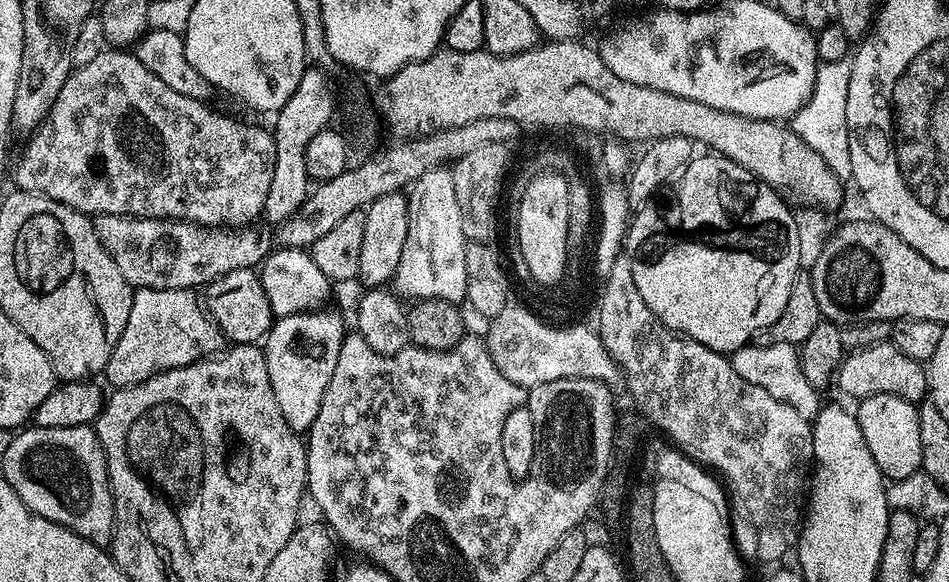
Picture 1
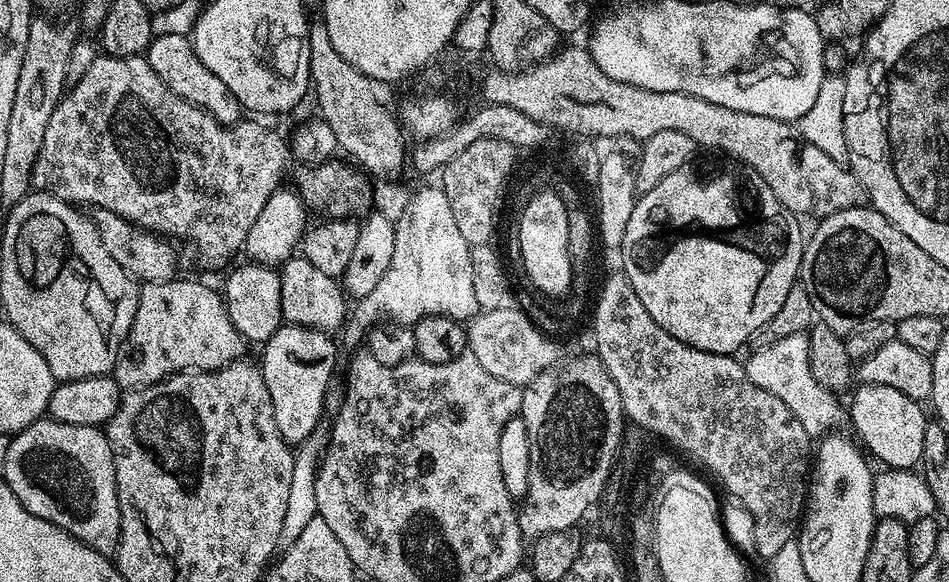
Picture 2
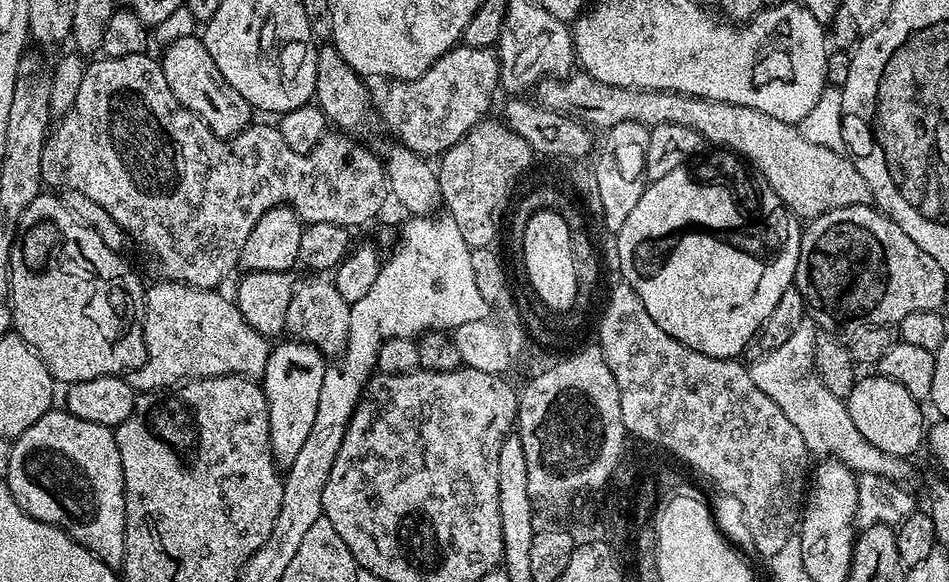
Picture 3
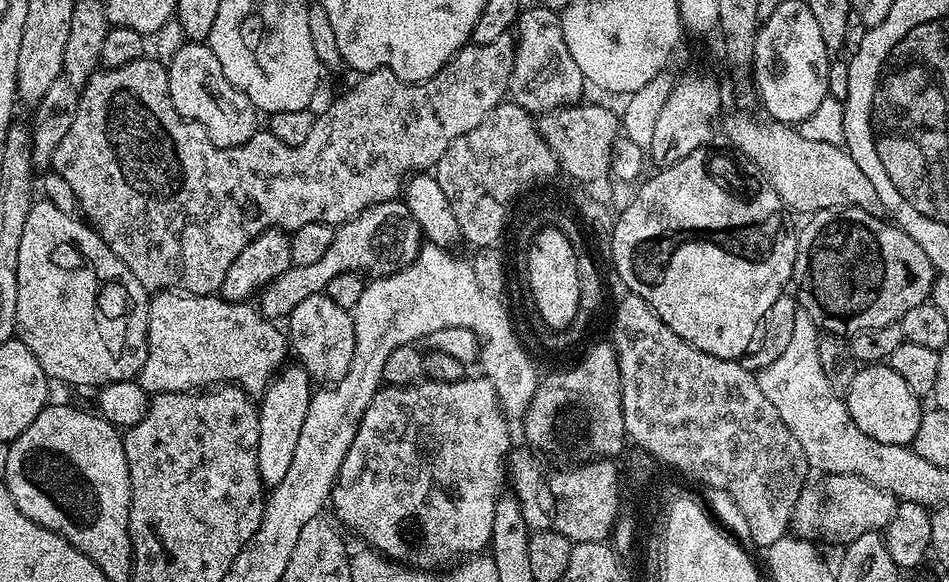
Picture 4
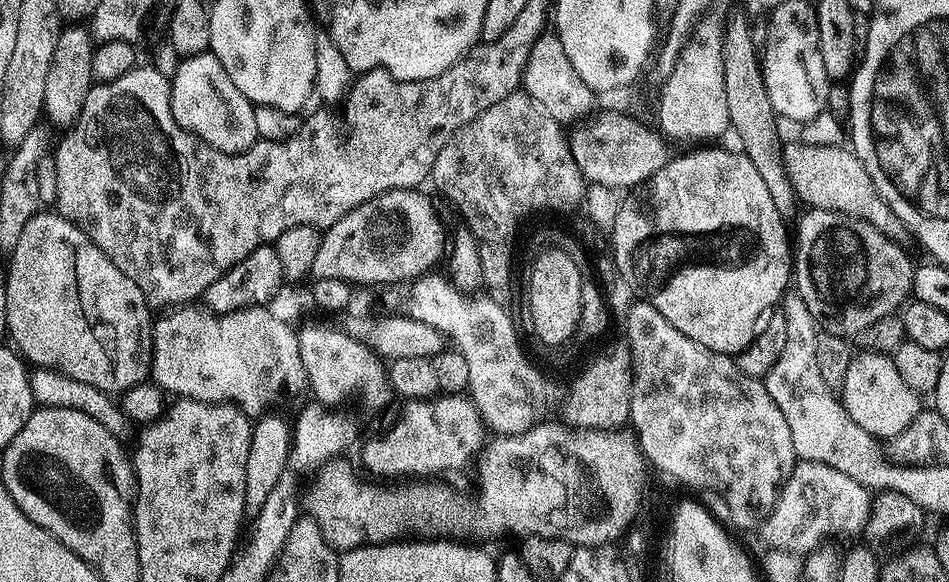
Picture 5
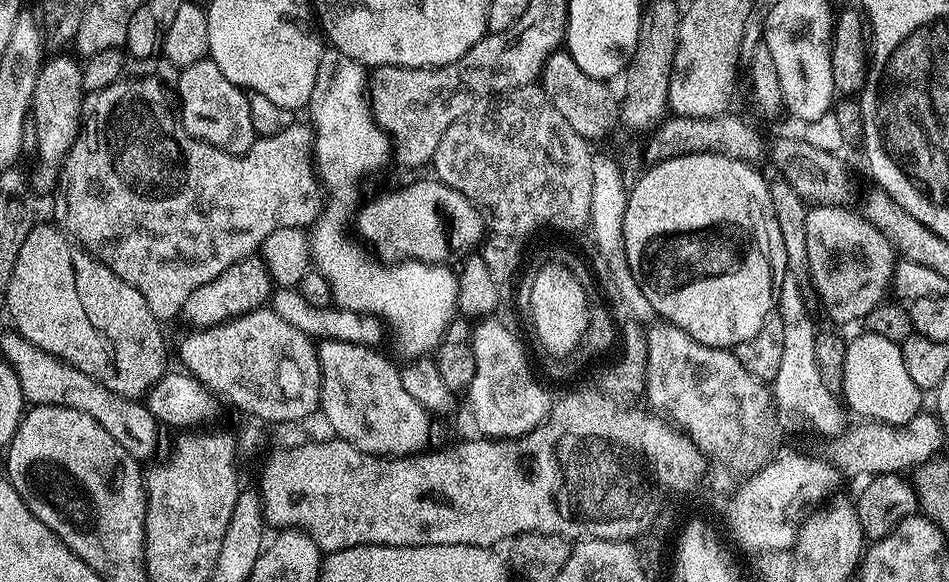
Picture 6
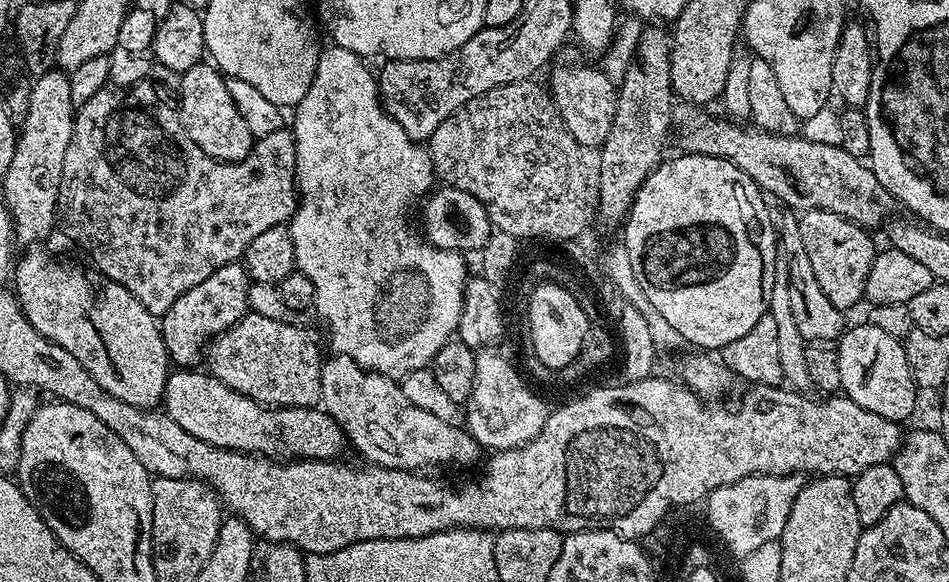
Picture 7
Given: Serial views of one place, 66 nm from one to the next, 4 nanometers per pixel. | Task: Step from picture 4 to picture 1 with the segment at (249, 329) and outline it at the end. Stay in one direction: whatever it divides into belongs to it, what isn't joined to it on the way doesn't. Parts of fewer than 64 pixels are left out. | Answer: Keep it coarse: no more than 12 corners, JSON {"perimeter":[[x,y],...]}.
{"perimeter":[[191,288],[133,291],[113,389],[225,347]]}

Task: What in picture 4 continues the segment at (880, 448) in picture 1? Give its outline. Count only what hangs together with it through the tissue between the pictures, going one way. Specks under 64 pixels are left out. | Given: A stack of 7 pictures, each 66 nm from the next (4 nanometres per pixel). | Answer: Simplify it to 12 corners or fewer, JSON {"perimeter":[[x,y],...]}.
{"perimeter":[[887,363],[857,367],[846,403],[854,426],[908,446],[921,397]]}

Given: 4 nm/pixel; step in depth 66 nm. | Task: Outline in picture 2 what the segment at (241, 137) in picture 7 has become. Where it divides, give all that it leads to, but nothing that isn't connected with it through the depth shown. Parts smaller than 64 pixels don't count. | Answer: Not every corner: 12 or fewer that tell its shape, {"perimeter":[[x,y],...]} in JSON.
{"perimeter":[[153,36],[146,58],[178,98],[219,124],[240,123],[238,98],[189,37]]}

